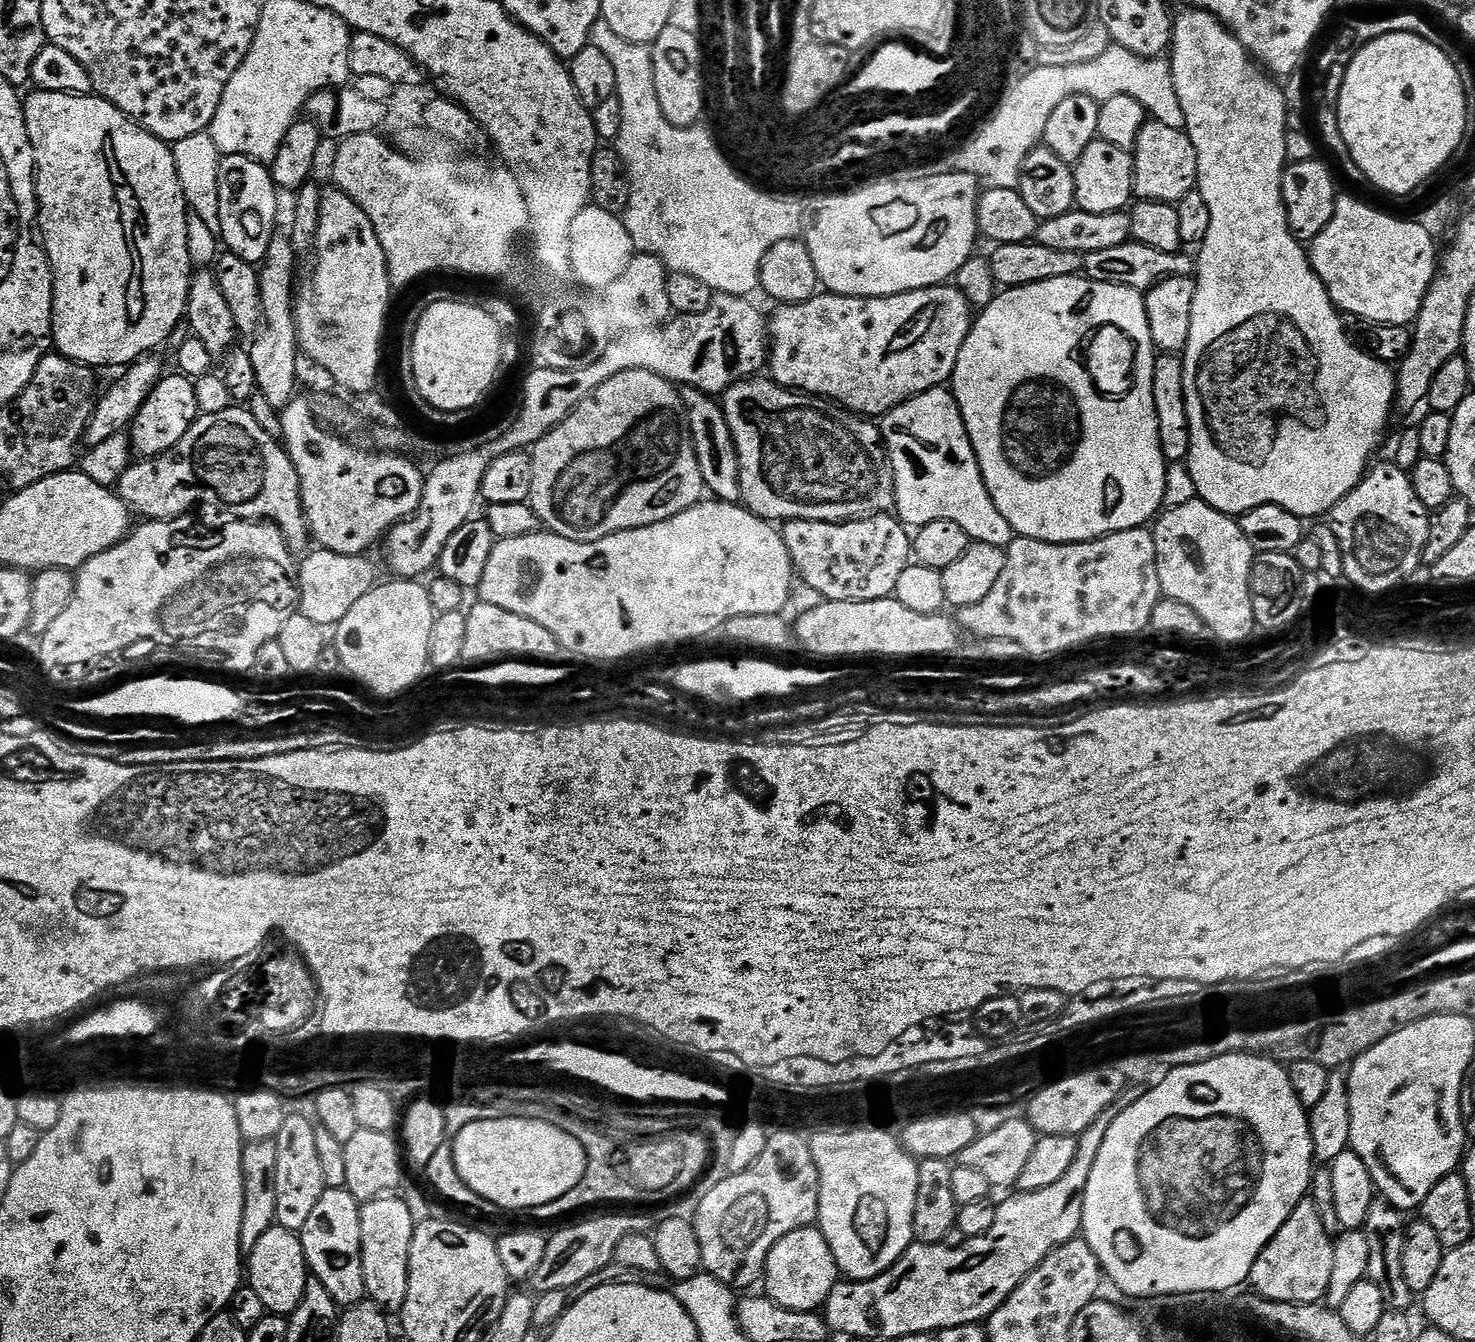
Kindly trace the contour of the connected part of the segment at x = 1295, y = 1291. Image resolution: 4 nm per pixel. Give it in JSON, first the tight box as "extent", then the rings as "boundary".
{"extent":[1250,1198,1334,1303],"boundary":[[[1311,1198],[1298,1202],[1290,1218],[1286,1218],[1282,1230],[1278,1230],[1262,1254],[1258,1254],[1250,1277],[1251,1291],[1266,1300],[1321,1303],[1327,1297],[1330,1286],[1330,1269],[1334,1266],[1333,1243],[1333,1237],[1326,1226],[1322,1226],[1318,1206],[1314,1206]]]}

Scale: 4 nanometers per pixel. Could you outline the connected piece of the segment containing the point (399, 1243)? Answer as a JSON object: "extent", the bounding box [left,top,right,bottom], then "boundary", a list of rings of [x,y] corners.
{"extent":[360,1194,418,1314],"boundary":[[[385,1194],[375,1200],[366,1200],[360,1206],[362,1222],[362,1278],[367,1299],[372,1300],[385,1314],[399,1314],[406,1302],[406,1290],[410,1290],[410,1242],[414,1238],[414,1230],[418,1223],[412,1217],[412,1208],[396,1194]]]}

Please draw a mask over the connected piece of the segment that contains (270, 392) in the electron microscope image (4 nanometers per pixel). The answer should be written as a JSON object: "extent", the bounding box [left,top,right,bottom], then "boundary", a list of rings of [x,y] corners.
{"extent":[249,236,300,411],"boundary":[[[275,236],[271,240],[267,256],[259,269],[260,305],[263,318],[261,329],[249,345],[252,368],[254,368],[257,391],[264,395],[270,406],[276,411],[283,411],[285,406],[295,397],[296,362],[300,359],[294,301],[296,297],[296,260],[298,254],[293,250],[289,237]]]}

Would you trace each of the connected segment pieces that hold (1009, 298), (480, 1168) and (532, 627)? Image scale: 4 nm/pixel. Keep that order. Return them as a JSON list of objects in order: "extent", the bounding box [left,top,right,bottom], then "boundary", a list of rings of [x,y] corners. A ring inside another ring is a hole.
[{"extent":[950,274,1168,544],"boundary":[[[1083,274],[1067,276],[1066,278],[1050,278],[1046,282],[1034,282],[1030,286],[1005,288],[997,291],[996,297],[990,302],[990,306],[979,309],[978,315],[973,319],[972,328],[968,331],[966,342],[962,342],[962,350],[958,354],[958,362],[952,371],[950,391],[955,396],[960,407],[960,413],[968,431],[968,437],[974,446],[974,454],[978,458],[978,466],[982,470],[982,478],[986,482],[986,490],[990,494],[990,498],[994,498],[994,506],[998,506],[998,514],[1002,514],[1002,518],[1006,518],[1006,522],[1010,522],[1013,533],[1016,536],[1034,538],[1035,540],[1050,542],[1051,544],[1077,544],[1087,540],[1097,540],[1122,530],[1143,528],[1149,523],[1148,519],[1151,521],[1161,511],[1164,502],[1164,491],[1166,490],[1166,470],[1168,469],[1168,464],[1162,454],[1162,446],[1158,438],[1158,418],[1154,410],[1154,366],[1156,365],[1157,355],[1158,352],[1153,347],[1151,340],[1150,322],[1147,318],[1144,296],[1139,292],[1130,290],[1126,286],[1110,286],[1110,282],[1094,282]]]},{"extent":[450,1114,588,1210],"boundary":[[[505,1114],[495,1118],[472,1118],[459,1129],[456,1141],[450,1144],[454,1154],[454,1166],[462,1174],[462,1182],[476,1196],[486,1198],[489,1205],[500,1208],[532,1208],[538,1210],[563,1196],[572,1196],[578,1182],[586,1174],[588,1155],[565,1128],[551,1124],[549,1120],[533,1118],[528,1114]]]},{"extent":[461,602,561,666],"boundary":[[[476,602],[466,612],[466,639],[462,645],[461,661],[468,666],[488,666],[505,658],[515,658],[525,662],[552,662],[556,655],[561,655],[560,643],[538,622],[522,618],[522,614],[510,614],[502,606]]]}]

